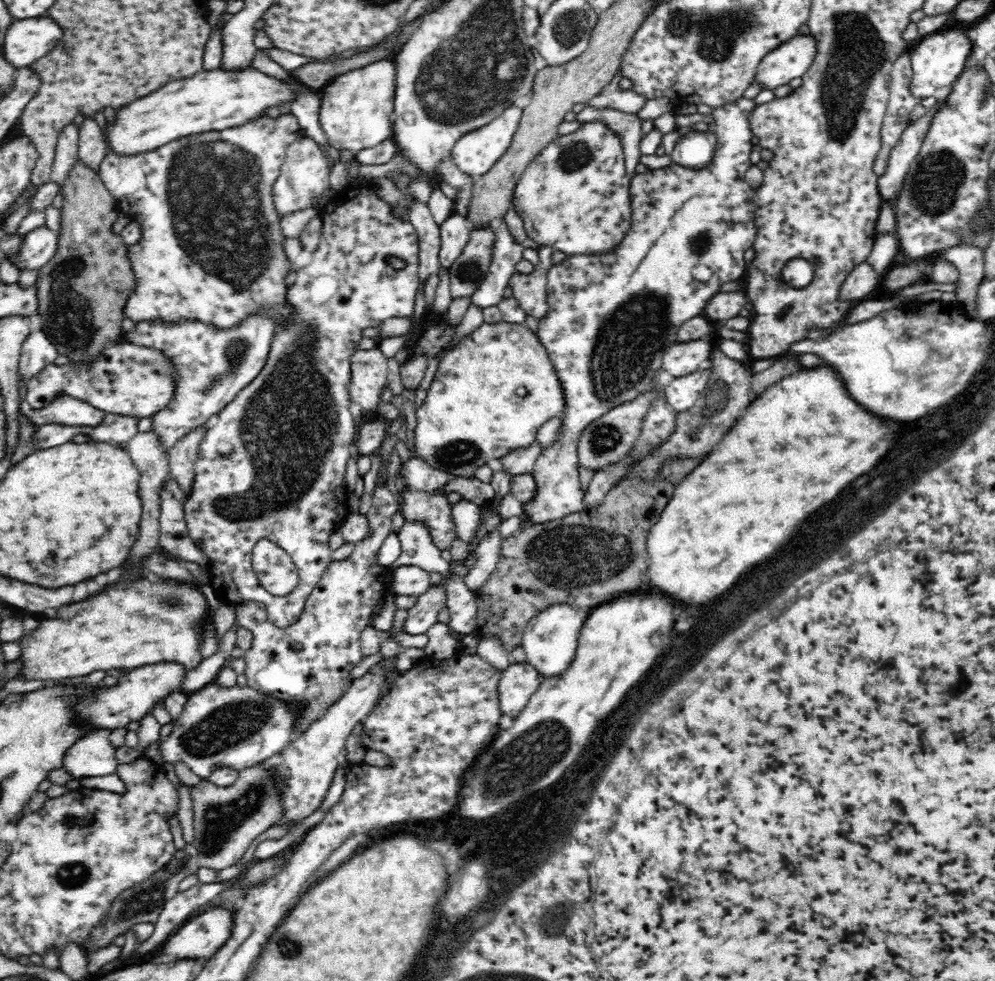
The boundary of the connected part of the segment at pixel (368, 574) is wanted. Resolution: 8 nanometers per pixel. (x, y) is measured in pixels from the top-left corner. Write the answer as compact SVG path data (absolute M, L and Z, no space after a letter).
M385 483L376 485L373 492L372 505L365 514L370 523L370 536L355 543L354 552L348 558L341 561L331 561L322 578L313 590L313 594L306 598L304 611L296 623L287 628L277 628L267 618L267 611L264 605L258 602L248 602L236 605L236 619L241 627L252 632L252 648L244 654L246 661L245 675L247 686L280 700L299 702L303 709L297 718L295 736L304 733L306 728L318 720L325 712L342 696L346 694L351 685L350 672L352 668L362 660L360 649L360 634L366 626L371 626L370 618L374 613L376 604L390 592L390 569L380 568L376 554L388 535L392 533L392 518L398 510L398 497L392 495Z

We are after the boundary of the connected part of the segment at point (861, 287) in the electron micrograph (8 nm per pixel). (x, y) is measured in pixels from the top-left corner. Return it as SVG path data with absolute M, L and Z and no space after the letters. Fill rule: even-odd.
M862 262L848 274L846 280L841 284L838 300L861 302L872 290L879 289L880 284L881 277L873 269L873 266L867 262Z

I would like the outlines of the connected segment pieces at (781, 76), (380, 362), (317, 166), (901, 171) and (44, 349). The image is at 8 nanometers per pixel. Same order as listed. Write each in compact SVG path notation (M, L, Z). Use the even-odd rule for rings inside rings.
M812 33L793 36L772 52L768 52L762 58L762 62L758 62L752 83L759 82L768 90L789 84L794 78L806 74L806 70L814 62L814 56L816 56L816 38Z
M378 346L369 350L356 350L349 358L351 361L351 382L348 389L351 402L360 404L362 410L376 410L380 394L388 386L388 359Z
M301 137L295 141L285 152L284 163L276 183L272 185L272 199L278 215L304 210L312 207L312 200L324 196L335 196L336 190L330 186L331 167L328 158L312 138Z
M946 98L938 100L932 110L926 111L924 116L912 121L900 136L898 144L893 146L888 156L886 171L876 180L878 181L878 193L882 200L891 202L899 194L910 169L910 162L918 156L920 146L929 132L928 126L932 118L946 105L946 102Z
M41 329L38 331L30 330L30 336L24 340L21 346L18 375L28 382L42 368L52 364L57 356L56 347L48 340L48 337Z

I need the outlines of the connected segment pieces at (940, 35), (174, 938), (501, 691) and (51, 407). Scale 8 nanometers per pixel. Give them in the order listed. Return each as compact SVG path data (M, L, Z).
M954 26L920 38L920 42L910 52L913 70L910 91L919 100L919 103L923 98L932 96L938 88L944 88L944 86L951 87L956 78L962 74L966 58L968 58L968 54L972 50L970 35L971 33L966 31L966 29Z
M216 907L192 916L163 943L160 955L208 960L232 936L235 912L226 907Z
M524 661L510 664L502 670L502 678L498 682L498 703L502 714L516 718L536 692L541 679L540 672Z
M62 393L41 409L33 409L29 404L19 402L20 413L34 424L61 424L64 426L95 427L102 422L105 412L92 405Z

